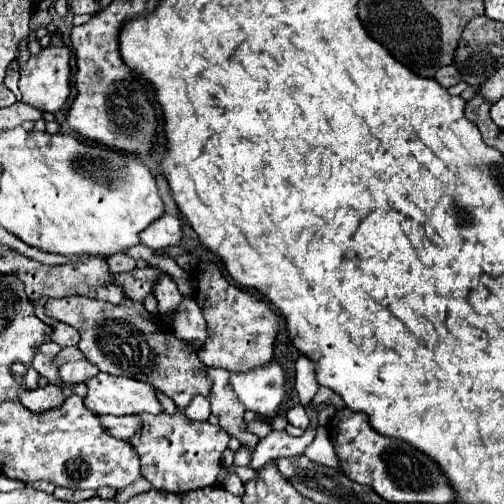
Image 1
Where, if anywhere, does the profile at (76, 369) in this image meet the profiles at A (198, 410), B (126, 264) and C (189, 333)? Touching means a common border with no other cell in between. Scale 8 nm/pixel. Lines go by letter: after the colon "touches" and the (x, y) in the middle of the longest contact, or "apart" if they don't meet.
A: apart
B: apart
C: apart

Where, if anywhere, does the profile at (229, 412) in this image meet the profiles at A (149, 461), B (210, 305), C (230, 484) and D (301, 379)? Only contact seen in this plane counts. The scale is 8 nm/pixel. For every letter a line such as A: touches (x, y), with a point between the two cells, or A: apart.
A: touches (223, 430)
B: touches (218, 367)
C: apart
D: apart

